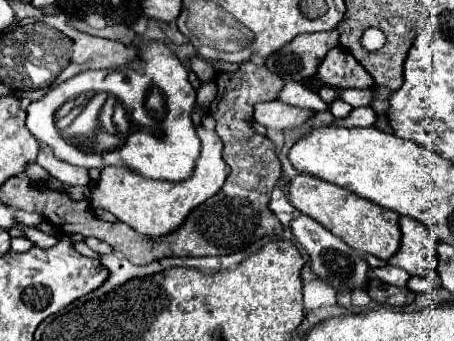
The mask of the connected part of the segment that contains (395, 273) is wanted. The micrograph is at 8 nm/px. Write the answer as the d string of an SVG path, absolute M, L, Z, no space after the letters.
M382 266L382 268L376 268L374 274L376 274L376 278L380 278L382 282L392 284L392 286L398 286L398 288L404 288L404 286L408 284L408 278L410 278L408 272L400 270L400 268L396 268L396 266Z

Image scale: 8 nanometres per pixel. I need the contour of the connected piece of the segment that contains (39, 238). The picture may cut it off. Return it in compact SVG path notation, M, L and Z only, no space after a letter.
M22 228L24 230L24 234L26 234L26 238L28 240L32 240L36 246L40 246L40 248L52 248L52 246L56 246L58 244L58 236L52 236L52 234L44 234L44 232L40 232L38 228Z

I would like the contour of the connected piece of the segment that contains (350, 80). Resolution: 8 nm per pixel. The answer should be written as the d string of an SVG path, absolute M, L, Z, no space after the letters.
M336 46L324 62L318 68L316 78L320 78L322 84L340 86L340 88L372 88L374 80L364 70L364 66L350 54L344 52L344 48Z

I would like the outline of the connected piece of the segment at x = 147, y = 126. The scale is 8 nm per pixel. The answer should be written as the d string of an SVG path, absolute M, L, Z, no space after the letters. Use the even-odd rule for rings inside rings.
M140 38L136 48L140 56L130 64L110 70L82 72L70 78L68 82L62 82L60 86L52 88L42 100L32 102L28 106L26 128L34 134L34 138L46 142L60 160L74 166L90 170L90 168L106 168L118 164L118 166L128 166L134 172L156 180L172 180L172 182L184 180L192 174L194 162L200 154L200 138L190 120L190 112L196 102L196 90L188 82L188 70L162 40ZM100 92L106 92L116 100L120 100L126 112L130 112L132 122L140 126L140 132L128 134L120 150L110 150L106 152L106 156L88 156L86 152L82 152L80 148L62 138L62 134L56 128L54 114L62 104L74 100L80 94L100 94Z

